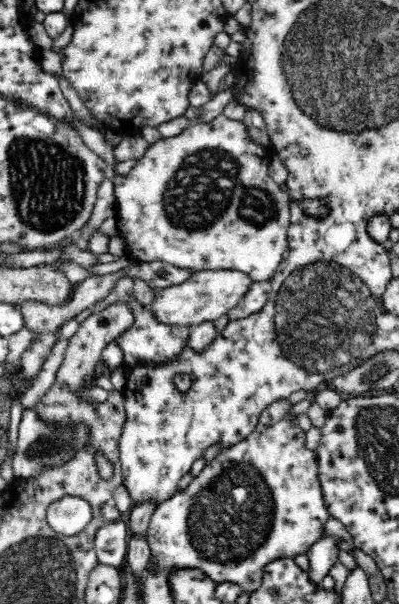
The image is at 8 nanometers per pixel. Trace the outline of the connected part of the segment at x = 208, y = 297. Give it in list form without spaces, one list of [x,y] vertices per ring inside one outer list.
[[[236,270],[197,271],[185,283],[155,291],[152,311],[162,324],[196,326],[214,322],[236,308],[255,282],[246,274]]]

